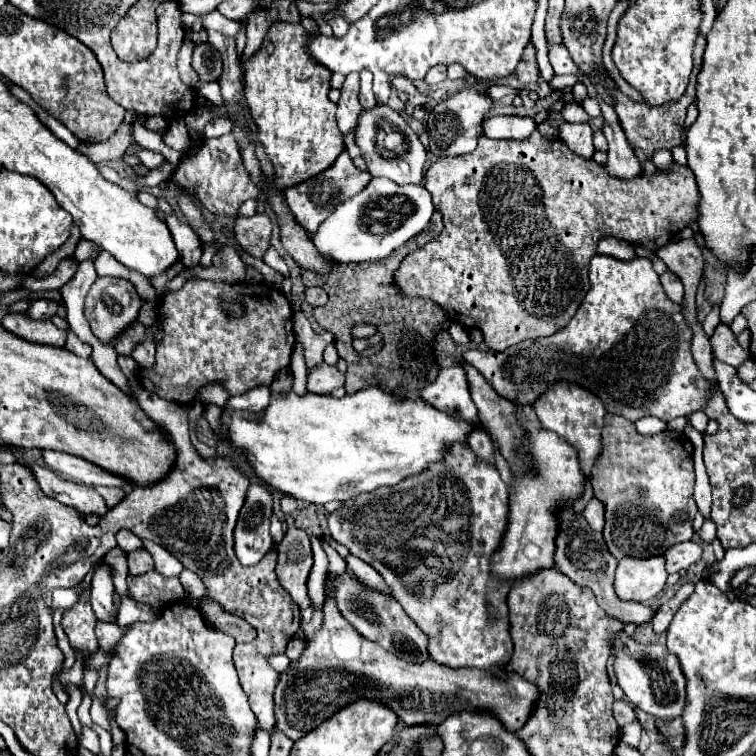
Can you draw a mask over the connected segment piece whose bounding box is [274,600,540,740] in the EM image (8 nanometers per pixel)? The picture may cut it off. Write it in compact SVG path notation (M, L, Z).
M326 600L322 628L306 640L300 660L292 662L290 668L280 674L274 688L274 714L278 730L282 730L290 740L302 738L340 708L358 700L374 700L388 706L408 726L420 722L440 724L448 714L478 708L492 712L500 722L504 722L506 730L516 732L528 720L538 694L540 692L532 682L514 672L506 682L480 668L452 670L432 660L422 664L406 662L360 636L352 624L344 622L336 606L332 606L332 600Z

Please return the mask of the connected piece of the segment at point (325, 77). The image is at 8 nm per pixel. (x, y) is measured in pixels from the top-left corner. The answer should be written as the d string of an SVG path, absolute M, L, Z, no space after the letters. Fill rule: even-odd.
M272 22L262 46L244 60L246 100L258 128L256 138L274 162L280 190L324 172L344 148L334 116L336 104L328 98L332 72L316 62L306 48L308 40L318 34L302 28L302 24Z

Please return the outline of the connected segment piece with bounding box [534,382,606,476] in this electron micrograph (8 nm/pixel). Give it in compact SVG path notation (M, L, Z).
M554 382L548 386L548 390L542 396L536 398L534 408L546 430L556 432L564 440L568 440L572 446L576 446L582 468L588 476L592 470L592 464L596 460L596 454L600 452L600 430L602 430L602 422L604 422L604 414L606 414L600 398L578 384Z

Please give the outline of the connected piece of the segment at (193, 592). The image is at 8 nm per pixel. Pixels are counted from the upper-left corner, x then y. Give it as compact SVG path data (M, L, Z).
M184 570L182 574L180 574L180 582L182 582L182 586L188 590L188 596L190 598L202 598L204 594L208 594L208 588L204 586L204 582L202 582L202 578L198 578L196 574L192 574L192 570Z

